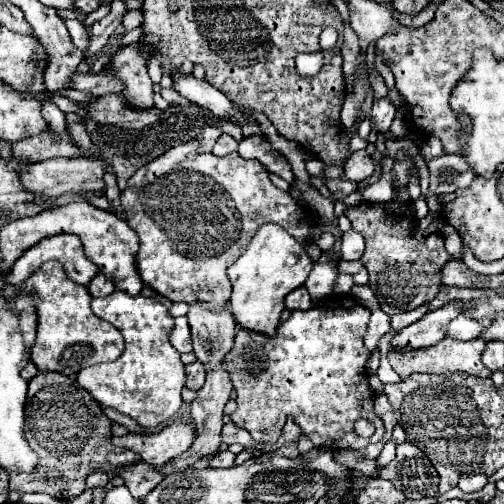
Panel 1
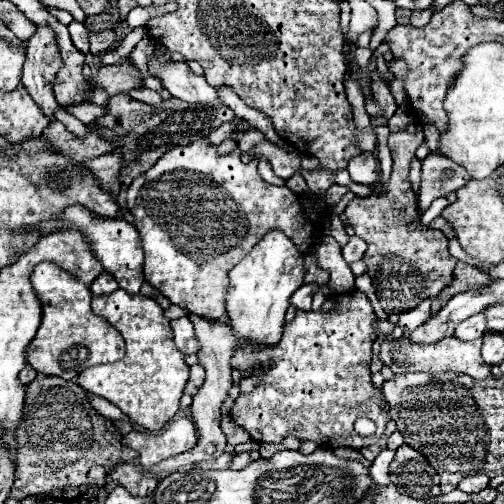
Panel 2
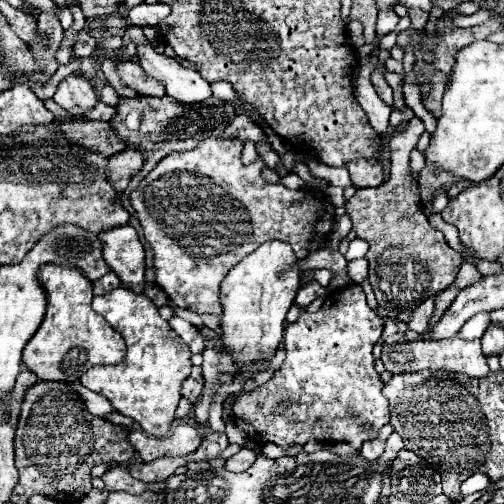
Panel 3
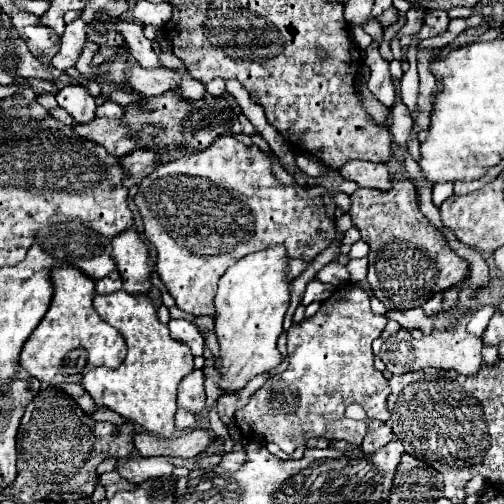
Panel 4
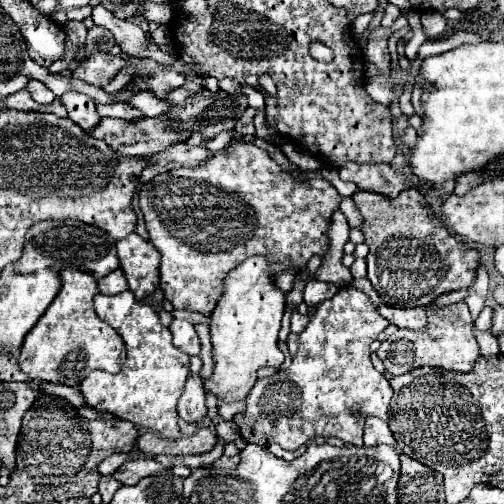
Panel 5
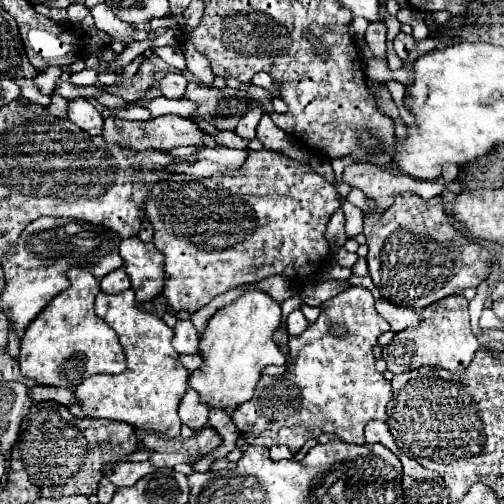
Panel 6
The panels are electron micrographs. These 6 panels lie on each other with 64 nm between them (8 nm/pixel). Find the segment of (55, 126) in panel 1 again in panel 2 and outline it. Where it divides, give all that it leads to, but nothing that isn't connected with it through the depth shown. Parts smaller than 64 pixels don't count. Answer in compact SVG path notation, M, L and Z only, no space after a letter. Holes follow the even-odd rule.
M38 28L36 34L28 40L28 56L24 62L24 76L22 84L32 94L36 104L44 110L44 114L50 118L50 122L56 122L56 98L52 96L52 72L58 72L56 68L56 40L52 40L54 34L50 28Z

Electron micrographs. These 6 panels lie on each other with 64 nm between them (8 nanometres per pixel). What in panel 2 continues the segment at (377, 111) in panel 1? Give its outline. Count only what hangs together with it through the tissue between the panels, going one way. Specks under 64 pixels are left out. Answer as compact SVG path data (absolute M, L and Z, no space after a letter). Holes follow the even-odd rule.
M372 82L372 92L374 92L374 100L382 110L382 120L390 120L392 114L396 112L396 102L388 90L386 82Z

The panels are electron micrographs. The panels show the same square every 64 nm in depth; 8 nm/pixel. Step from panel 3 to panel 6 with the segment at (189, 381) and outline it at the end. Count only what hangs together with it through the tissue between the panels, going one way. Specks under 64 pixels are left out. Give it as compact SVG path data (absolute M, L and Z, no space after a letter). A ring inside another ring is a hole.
M188 388L188 392L184 394L178 414L180 414L180 420L194 430L204 428L204 424L208 422L208 406L204 406L204 402L200 400L200 394L192 388Z

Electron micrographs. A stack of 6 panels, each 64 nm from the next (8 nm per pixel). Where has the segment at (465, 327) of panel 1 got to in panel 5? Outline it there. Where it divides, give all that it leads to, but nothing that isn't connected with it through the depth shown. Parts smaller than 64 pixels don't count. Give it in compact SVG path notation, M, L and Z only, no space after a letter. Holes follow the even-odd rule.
M484 306L484 310L478 314L478 318L474 320L472 326L474 326L474 330L488 330L490 322L492 322L492 308Z

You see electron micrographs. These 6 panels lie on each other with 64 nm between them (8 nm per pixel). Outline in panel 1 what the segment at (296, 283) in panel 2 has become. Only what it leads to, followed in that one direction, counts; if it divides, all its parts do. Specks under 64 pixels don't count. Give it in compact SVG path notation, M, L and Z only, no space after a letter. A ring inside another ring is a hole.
M262 224L242 256L228 268L232 282L232 296L228 306L236 318L236 324L272 336L280 324L284 296L302 286L312 268L312 258L294 236L290 236L280 224Z

